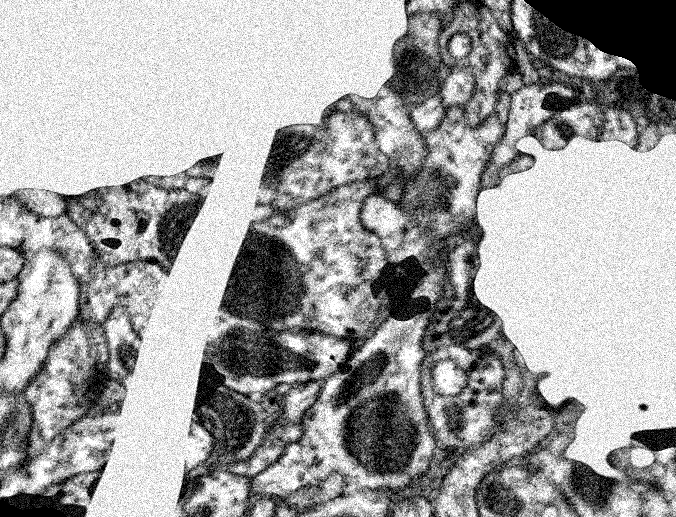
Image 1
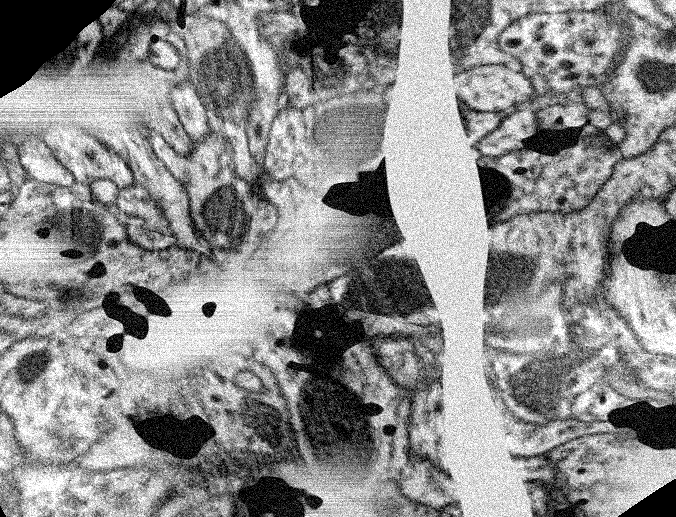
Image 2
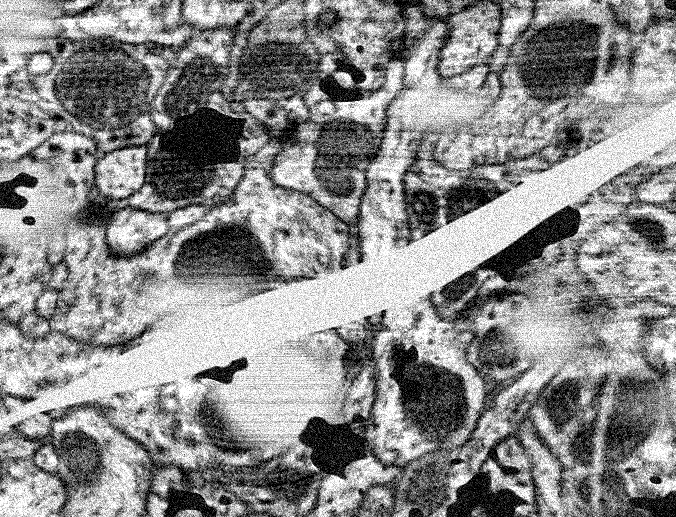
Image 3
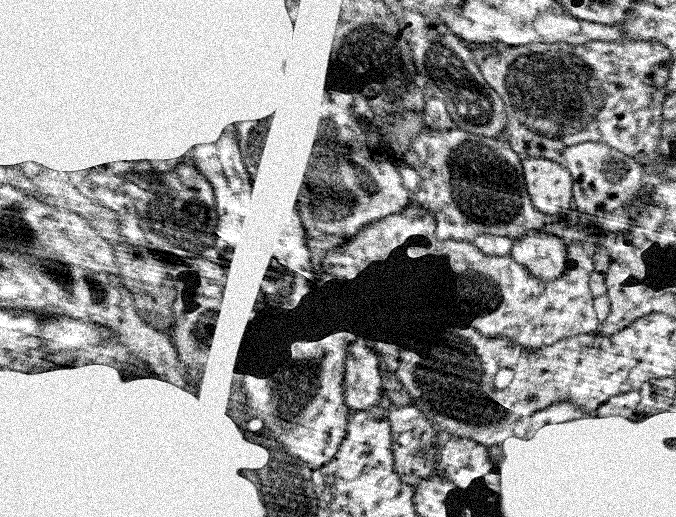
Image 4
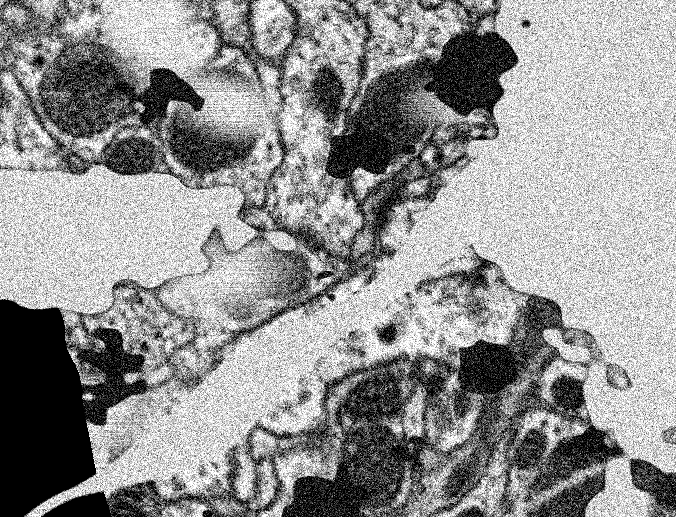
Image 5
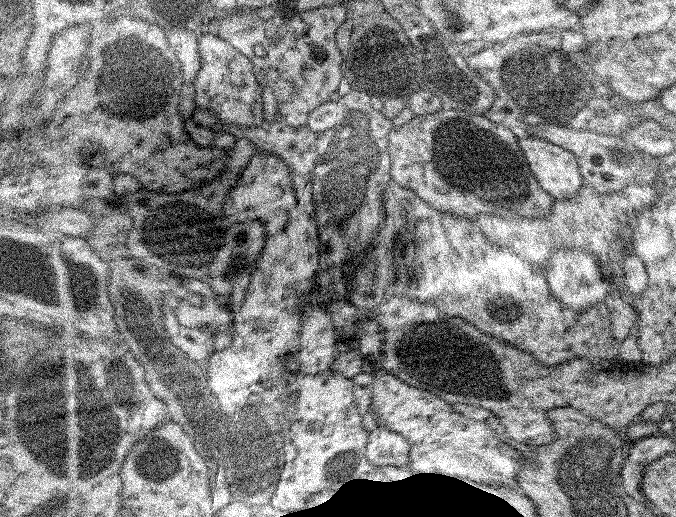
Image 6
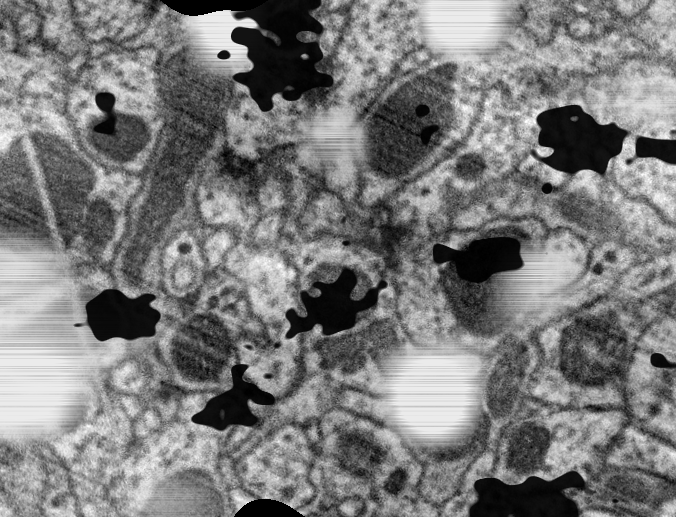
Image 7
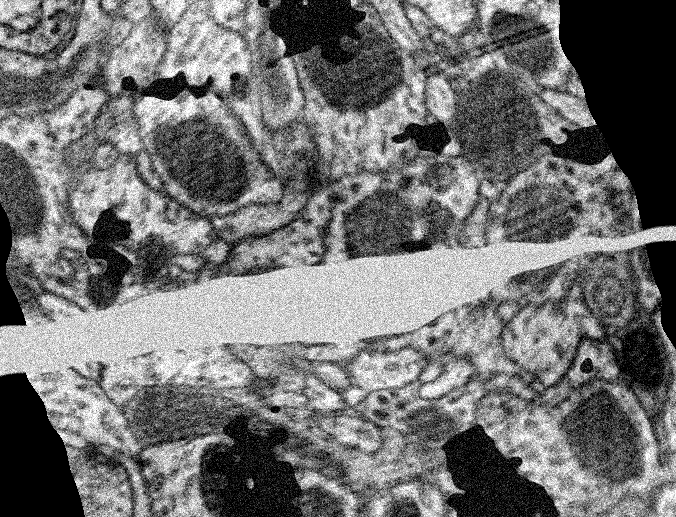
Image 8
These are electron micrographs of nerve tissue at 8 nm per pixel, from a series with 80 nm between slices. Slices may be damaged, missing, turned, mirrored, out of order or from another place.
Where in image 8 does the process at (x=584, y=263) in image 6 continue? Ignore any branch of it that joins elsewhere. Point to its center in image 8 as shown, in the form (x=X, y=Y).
(x=227, y=5)

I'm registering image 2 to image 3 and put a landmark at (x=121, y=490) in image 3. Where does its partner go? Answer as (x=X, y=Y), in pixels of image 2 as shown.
(x=649, y=330)

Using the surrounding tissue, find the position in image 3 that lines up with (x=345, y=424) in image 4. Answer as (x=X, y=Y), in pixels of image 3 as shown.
(x=372, y=428)

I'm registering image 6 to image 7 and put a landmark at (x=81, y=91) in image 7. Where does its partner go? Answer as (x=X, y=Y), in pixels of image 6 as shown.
(x=137, y=512)

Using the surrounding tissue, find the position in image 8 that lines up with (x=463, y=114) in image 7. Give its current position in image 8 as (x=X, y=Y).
(x=194, y=104)

